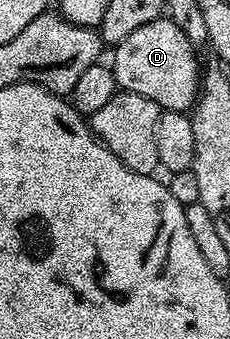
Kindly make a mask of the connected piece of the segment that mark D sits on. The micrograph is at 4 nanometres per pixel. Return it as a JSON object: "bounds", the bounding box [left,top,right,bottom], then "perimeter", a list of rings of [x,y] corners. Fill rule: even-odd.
{"bounds":[110,17,202,112],"perimeter":[[[161,17],[134,29],[126,41],[115,44],[113,51],[110,66],[119,90],[138,93],[165,111],[191,112],[200,94],[202,66],[196,60],[197,48],[172,19]]]}

